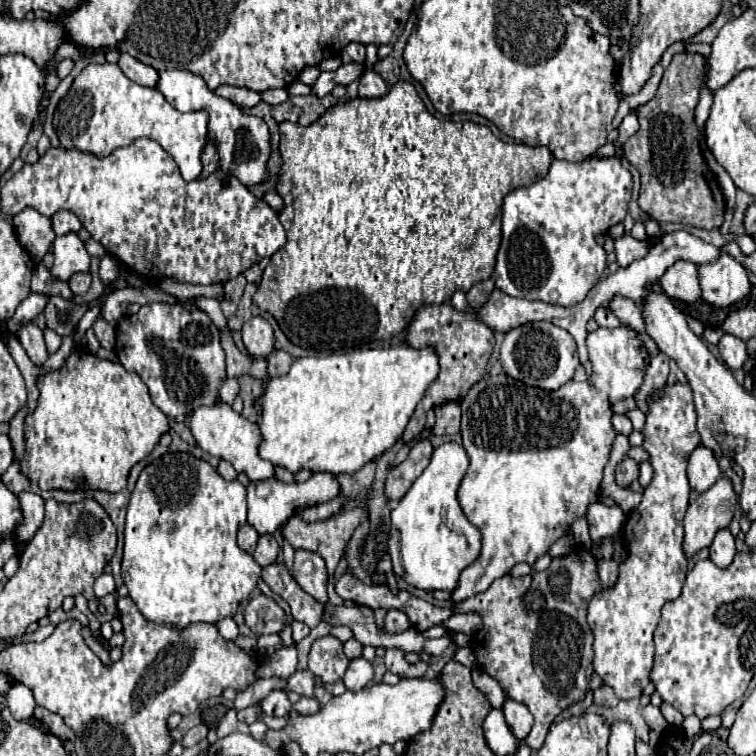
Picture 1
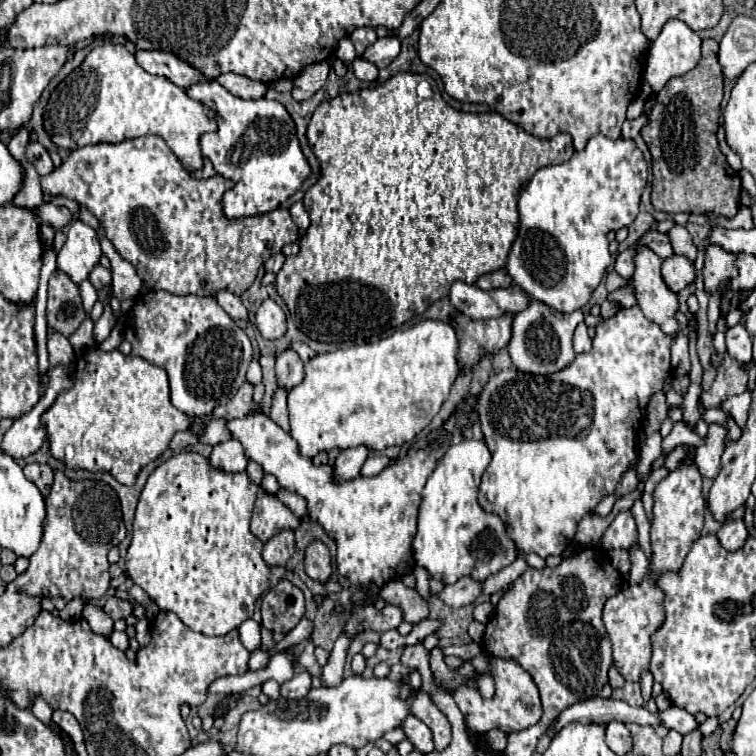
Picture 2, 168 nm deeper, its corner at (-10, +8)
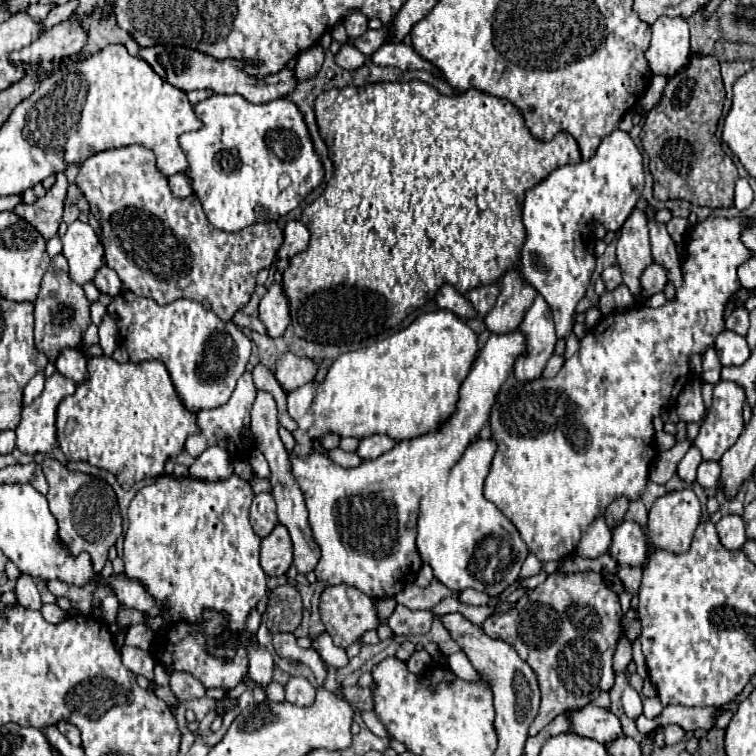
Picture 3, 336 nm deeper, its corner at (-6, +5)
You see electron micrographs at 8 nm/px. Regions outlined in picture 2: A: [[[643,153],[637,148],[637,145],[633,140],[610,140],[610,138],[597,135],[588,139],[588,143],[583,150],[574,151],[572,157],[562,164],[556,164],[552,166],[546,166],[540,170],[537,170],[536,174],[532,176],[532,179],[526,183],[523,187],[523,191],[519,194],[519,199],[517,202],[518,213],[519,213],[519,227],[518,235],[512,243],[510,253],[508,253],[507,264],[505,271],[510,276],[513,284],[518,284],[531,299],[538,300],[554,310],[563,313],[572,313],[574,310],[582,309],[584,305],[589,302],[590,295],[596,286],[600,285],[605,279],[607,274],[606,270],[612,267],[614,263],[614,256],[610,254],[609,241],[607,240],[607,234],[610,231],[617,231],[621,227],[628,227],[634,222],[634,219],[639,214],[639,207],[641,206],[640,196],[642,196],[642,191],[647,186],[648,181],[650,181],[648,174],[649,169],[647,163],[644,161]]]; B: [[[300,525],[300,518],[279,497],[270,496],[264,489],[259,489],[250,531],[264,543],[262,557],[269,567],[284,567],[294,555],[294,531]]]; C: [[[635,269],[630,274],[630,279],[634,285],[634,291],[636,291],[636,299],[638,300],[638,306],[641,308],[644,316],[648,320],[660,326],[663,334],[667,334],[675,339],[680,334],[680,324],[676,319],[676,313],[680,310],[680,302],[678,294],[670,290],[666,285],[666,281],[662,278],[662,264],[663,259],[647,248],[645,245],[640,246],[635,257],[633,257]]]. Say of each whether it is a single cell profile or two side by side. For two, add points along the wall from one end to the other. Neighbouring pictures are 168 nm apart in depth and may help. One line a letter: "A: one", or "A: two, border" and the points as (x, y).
A: one
B: two, border (294, 530), (289, 528), (281, 529), (264, 543)
C: one

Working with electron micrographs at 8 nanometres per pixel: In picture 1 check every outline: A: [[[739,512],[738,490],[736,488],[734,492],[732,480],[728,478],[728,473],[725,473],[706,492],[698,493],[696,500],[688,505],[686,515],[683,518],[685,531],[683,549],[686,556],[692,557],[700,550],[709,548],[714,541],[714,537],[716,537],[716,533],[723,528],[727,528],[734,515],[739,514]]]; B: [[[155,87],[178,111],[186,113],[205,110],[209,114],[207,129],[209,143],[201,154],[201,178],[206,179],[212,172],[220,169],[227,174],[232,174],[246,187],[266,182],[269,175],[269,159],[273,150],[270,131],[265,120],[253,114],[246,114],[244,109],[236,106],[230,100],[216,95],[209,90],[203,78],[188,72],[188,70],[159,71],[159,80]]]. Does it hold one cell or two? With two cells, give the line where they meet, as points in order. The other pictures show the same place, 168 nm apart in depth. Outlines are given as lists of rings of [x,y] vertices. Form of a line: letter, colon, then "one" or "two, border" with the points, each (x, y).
A: one
B: two, border (209, 141), (211, 140), (214, 143), (217, 152), (218, 168)

